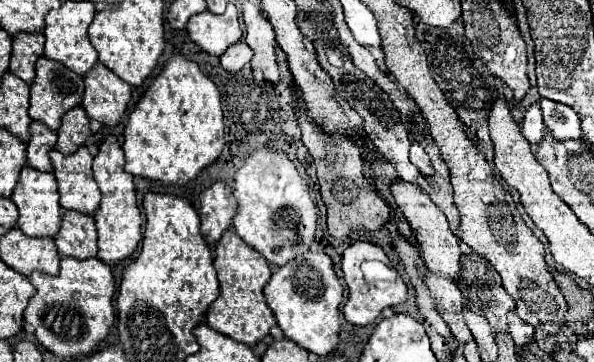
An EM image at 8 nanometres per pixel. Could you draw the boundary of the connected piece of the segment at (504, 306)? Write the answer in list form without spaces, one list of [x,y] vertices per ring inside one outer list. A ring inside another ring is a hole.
[[[461,254],[461,272],[459,272],[457,286],[461,288],[461,292],[467,300],[467,308],[471,312],[485,316],[495,332],[507,332],[507,314],[513,312],[517,304],[513,304],[511,296],[505,292],[505,288],[501,284],[501,276],[497,276],[497,270],[489,264],[489,260],[483,260],[479,254],[475,254],[475,256]]]

